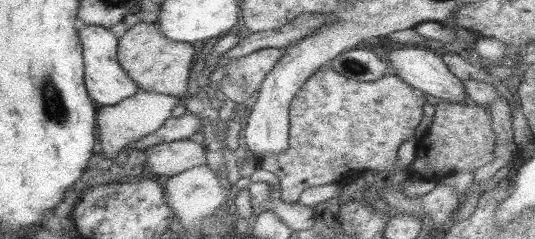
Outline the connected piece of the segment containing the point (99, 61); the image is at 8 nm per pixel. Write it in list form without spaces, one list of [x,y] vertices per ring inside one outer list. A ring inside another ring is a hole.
[[[82,25],[77,31],[83,56],[83,83],[87,95],[97,106],[118,105],[120,100],[132,96],[138,90],[136,83],[122,71],[116,61],[117,38],[107,28]]]

